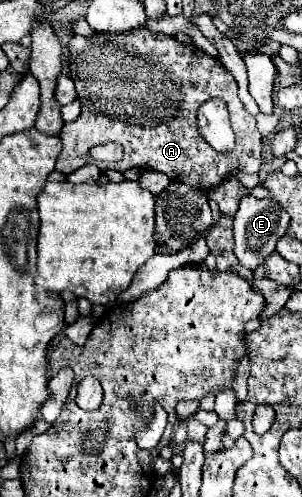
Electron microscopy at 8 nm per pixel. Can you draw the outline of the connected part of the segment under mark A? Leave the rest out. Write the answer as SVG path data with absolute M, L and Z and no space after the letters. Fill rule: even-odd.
M149 29L129 31L129 33L97 33L93 37L75 35L69 41L69 61L71 61L71 79L75 81L77 97L81 101L81 117L65 123L61 129L63 149L57 157L55 169L61 173L73 173L75 169L83 167L85 163L95 163L101 171L115 169L119 173L133 169L133 167L153 167L155 171L165 173L171 181L181 181L189 187L199 187L195 181L207 179L205 173L217 167L235 165L231 171L241 169L245 171L245 163L261 163L261 135L257 131L255 117L251 117L238 97L238 86L231 73L221 65L219 59L213 59L205 51L197 49L195 45L183 45L171 35L151 33ZM219 97L227 103L233 133L237 137L237 147L229 153L217 153L207 141L197 133L195 115L203 101ZM105 143L119 143L125 149L125 155L119 163L97 163L91 159L89 149L93 145Z

